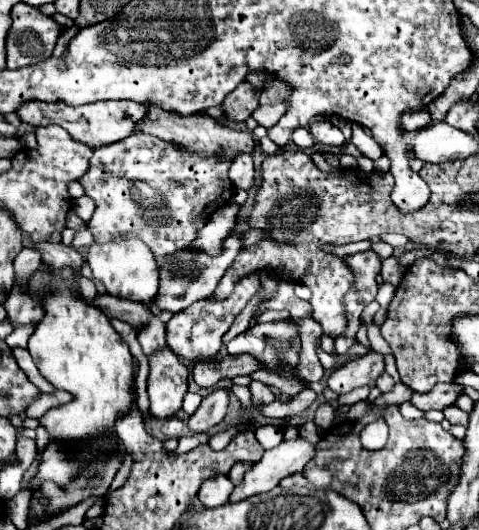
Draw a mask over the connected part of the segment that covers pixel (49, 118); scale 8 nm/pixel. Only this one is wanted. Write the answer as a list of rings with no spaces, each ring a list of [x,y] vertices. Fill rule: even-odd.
[[[29,101],[29,105],[23,105],[19,111],[19,117],[23,123],[41,127],[41,125],[61,125],[63,129],[69,131],[69,135],[75,141],[81,141],[89,145],[91,149],[111,145],[117,141],[123,141],[125,137],[133,135],[135,125],[145,117],[147,107],[135,101],[97,101],[81,107],[69,107],[69,105],[49,105],[43,101]]]

